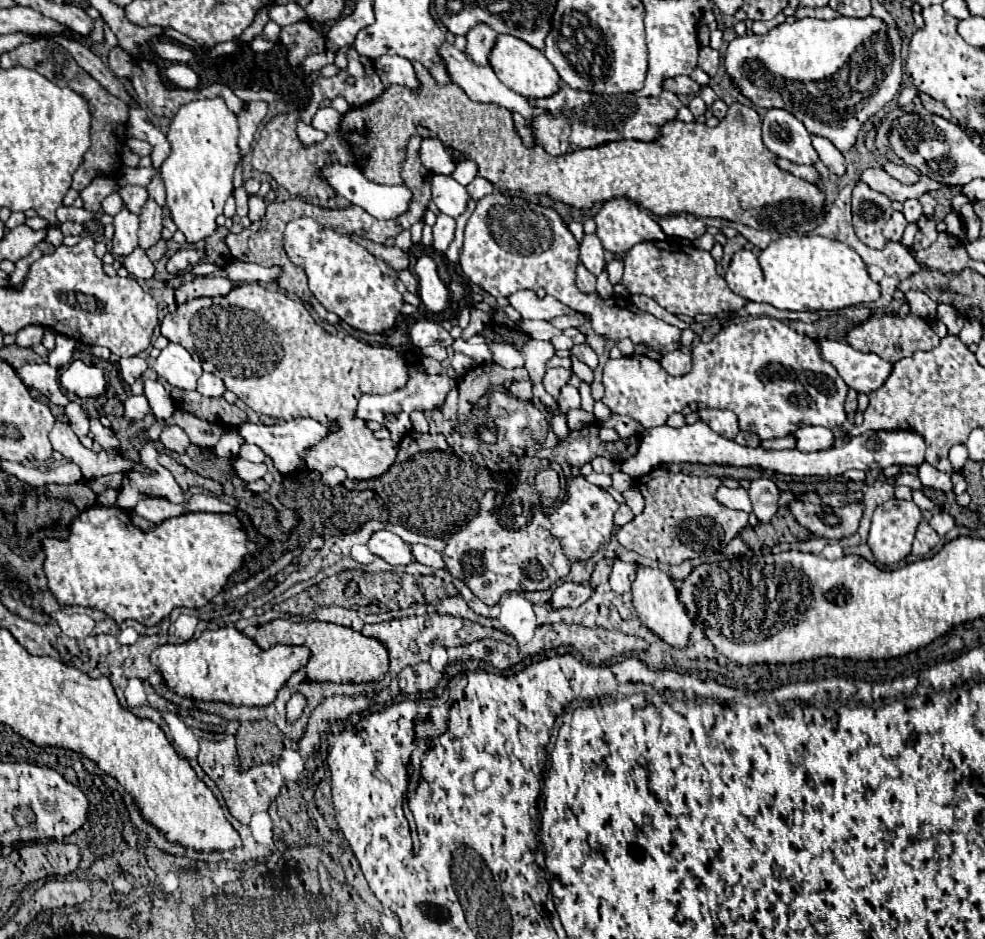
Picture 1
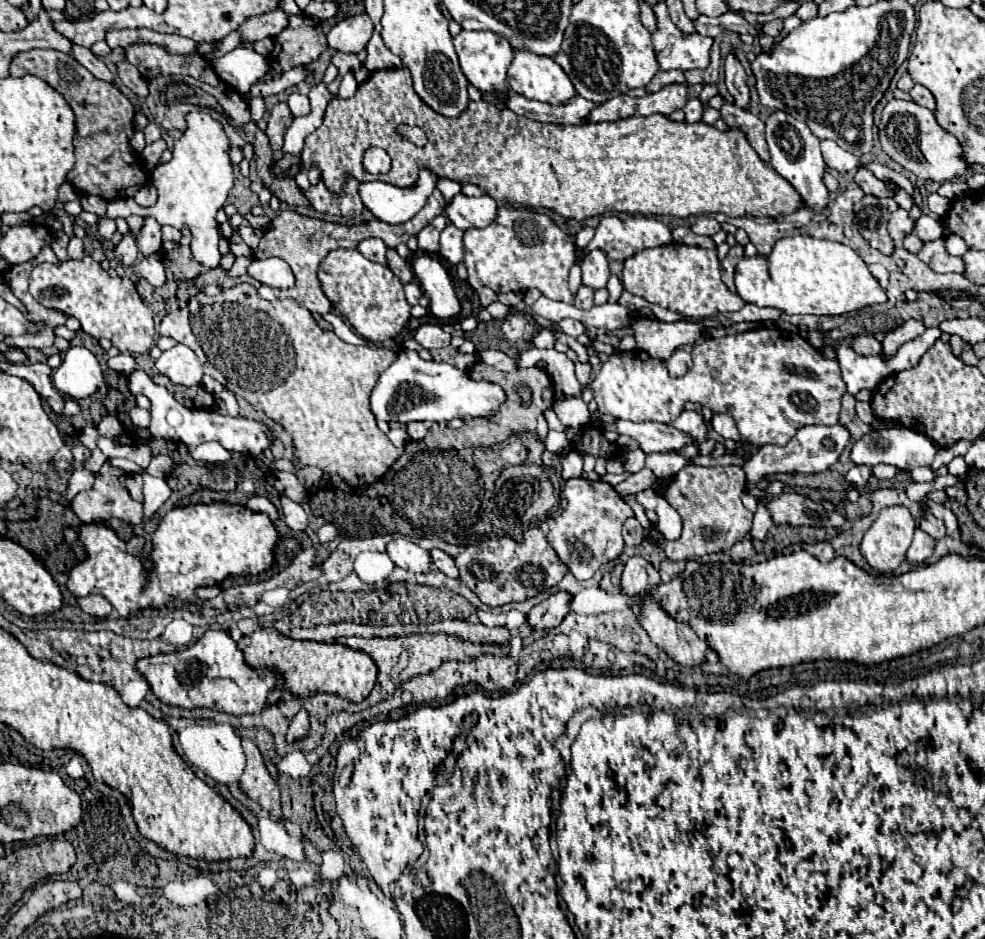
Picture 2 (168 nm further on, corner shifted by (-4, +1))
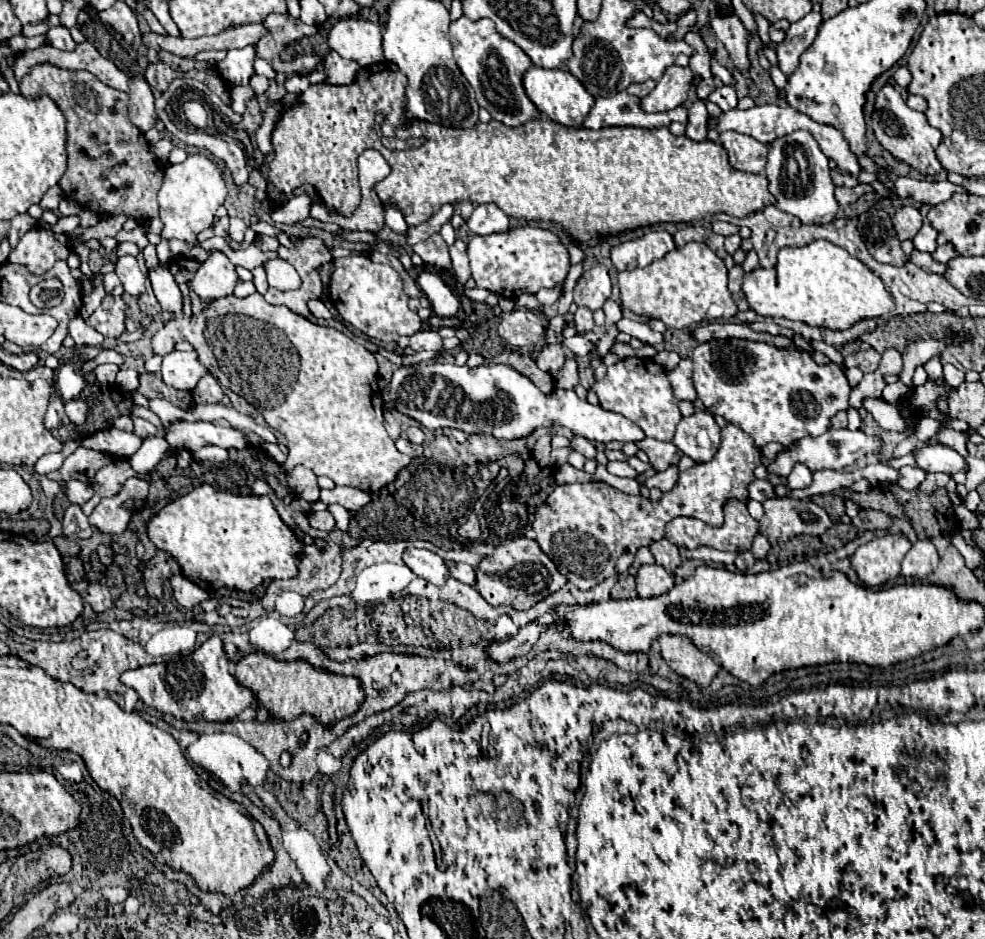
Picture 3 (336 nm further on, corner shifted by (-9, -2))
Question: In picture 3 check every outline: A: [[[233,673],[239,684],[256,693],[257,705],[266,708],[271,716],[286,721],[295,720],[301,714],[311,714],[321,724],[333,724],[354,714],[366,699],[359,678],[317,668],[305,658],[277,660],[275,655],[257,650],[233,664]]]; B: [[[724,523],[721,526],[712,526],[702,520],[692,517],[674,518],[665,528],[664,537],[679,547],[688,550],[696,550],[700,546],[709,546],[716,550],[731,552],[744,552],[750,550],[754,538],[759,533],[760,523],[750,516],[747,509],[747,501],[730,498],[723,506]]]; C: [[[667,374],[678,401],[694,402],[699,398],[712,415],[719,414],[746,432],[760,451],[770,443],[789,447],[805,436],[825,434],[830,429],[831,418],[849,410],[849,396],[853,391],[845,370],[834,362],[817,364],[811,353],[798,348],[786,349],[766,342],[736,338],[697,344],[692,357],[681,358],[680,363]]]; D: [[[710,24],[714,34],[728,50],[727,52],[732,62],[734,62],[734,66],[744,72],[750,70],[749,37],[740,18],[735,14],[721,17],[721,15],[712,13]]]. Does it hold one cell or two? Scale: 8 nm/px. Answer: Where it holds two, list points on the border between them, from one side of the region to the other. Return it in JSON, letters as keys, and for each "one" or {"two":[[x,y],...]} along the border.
{"A":"one","B":"one","C":{"two":[[691,357],[692,384],[697,397]]},"D":"one"}

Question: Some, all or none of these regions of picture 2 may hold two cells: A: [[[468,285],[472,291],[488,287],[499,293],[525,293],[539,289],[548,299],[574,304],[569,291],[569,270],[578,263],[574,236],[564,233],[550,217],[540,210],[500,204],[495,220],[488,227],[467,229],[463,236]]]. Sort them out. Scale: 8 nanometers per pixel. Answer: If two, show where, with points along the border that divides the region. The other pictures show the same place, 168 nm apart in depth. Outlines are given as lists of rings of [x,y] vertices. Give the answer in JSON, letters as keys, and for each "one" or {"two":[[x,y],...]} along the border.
{"A":"one"}

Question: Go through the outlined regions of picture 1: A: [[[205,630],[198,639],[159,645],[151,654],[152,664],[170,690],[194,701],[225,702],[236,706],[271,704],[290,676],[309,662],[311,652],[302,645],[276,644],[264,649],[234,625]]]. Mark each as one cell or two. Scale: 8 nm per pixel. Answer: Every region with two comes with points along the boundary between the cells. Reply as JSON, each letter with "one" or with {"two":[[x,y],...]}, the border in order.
{"A":"one"}

